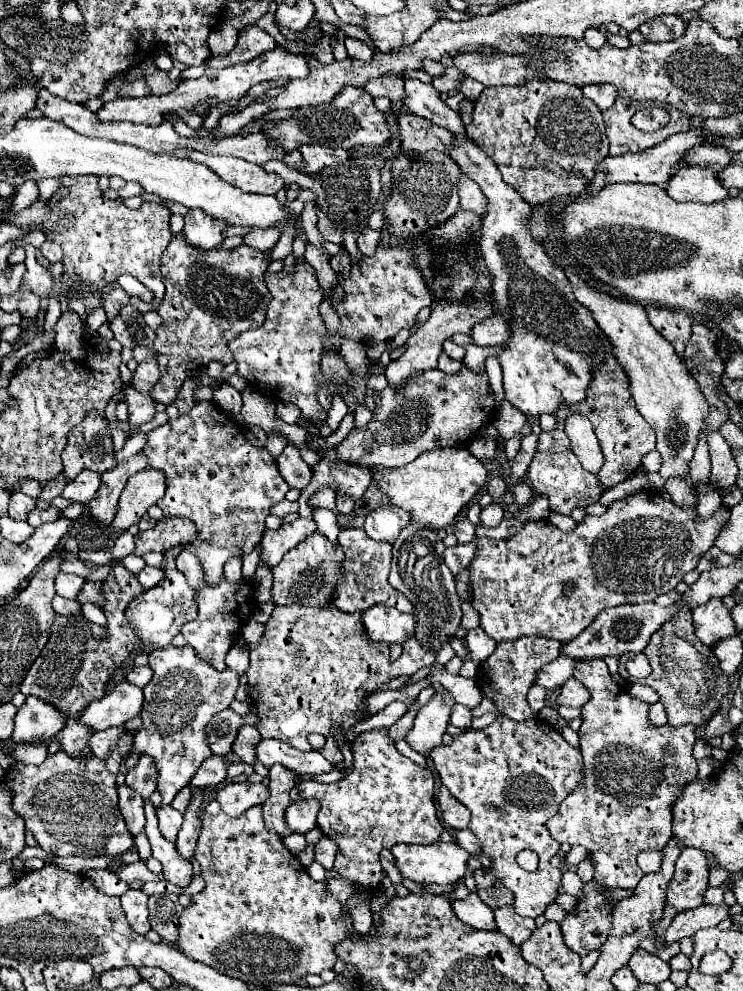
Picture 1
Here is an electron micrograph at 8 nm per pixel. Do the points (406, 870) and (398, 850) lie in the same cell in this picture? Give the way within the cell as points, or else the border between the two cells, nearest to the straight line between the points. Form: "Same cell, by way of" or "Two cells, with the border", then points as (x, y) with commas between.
Same cell, by way of (403, 867)

